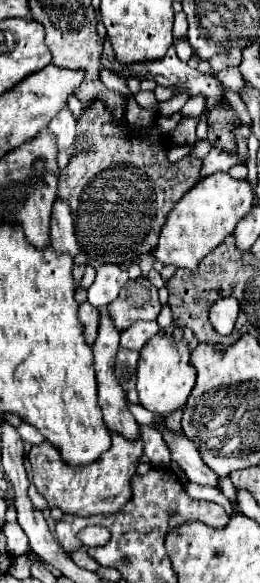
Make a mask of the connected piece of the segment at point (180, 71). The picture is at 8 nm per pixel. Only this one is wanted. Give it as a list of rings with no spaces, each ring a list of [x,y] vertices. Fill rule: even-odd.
[[[174,44],[168,48],[166,56],[164,56],[164,58],[160,58],[160,60],[134,62],[134,64],[128,64],[128,66],[126,66],[126,64],[122,64],[122,62],[118,62],[118,60],[114,58],[114,52],[112,52],[110,48],[104,48],[104,54],[102,54],[102,64],[104,64],[104,68],[108,68],[108,70],[112,70],[112,72],[116,72],[116,74],[120,74],[120,76],[126,76],[126,78],[130,78],[130,76],[136,76],[136,78],[140,78],[140,80],[150,78],[150,80],[156,80],[160,86],[178,86],[178,88],[180,88],[180,92],[182,92],[182,90],[188,90],[192,96],[194,96],[194,94],[204,94],[207,99],[207,104],[204,110],[204,114],[206,115],[220,102],[227,102],[223,96],[222,90],[216,86],[216,84],[218,84],[218,80],[216,80],[212,74],[202,74],[202,72],[198,72],[198,70],[192,70],[188,64],[184,64],[184,62],[176,56],[176,48],[174,48]]]

